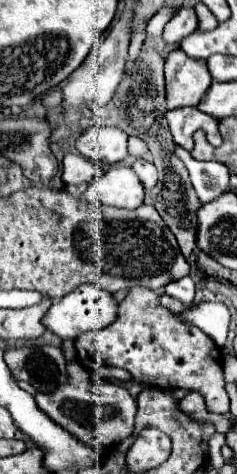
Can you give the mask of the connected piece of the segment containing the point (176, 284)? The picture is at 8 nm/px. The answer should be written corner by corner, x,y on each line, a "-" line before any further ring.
190,276
174,280
170,284
164,286
164,292
176,300
180,300
182,304
192,304
194,302
194,282

